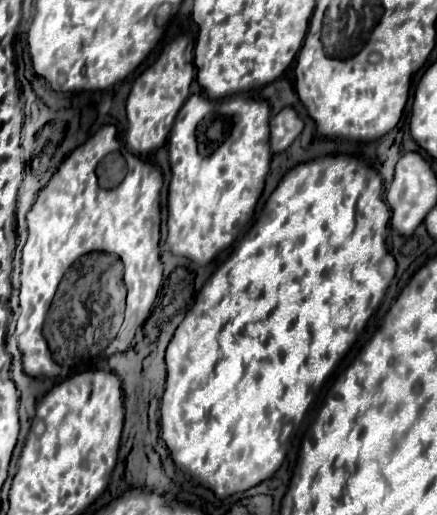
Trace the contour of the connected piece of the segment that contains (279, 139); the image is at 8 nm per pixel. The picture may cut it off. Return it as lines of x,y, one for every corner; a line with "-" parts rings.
283,108
279,114
271,118
271,134
269,134
271,152
273,154
285,152
291,146
291,142
301,134
301,130
303,122
297,116
297,112
293,108

